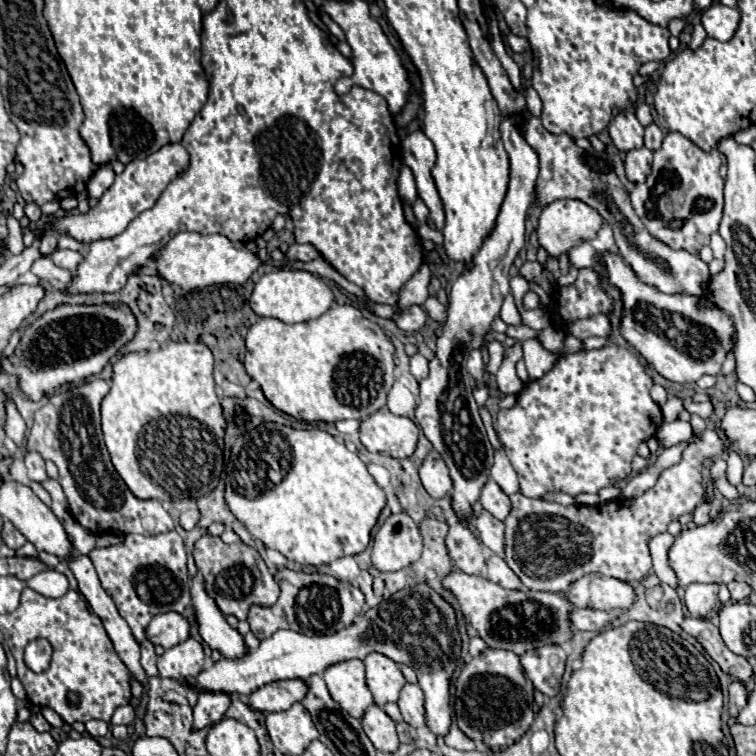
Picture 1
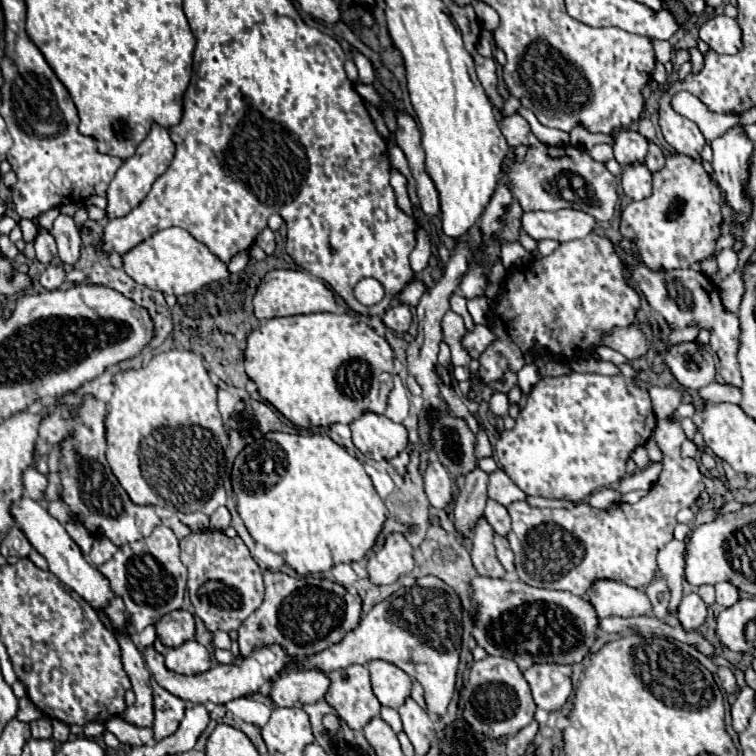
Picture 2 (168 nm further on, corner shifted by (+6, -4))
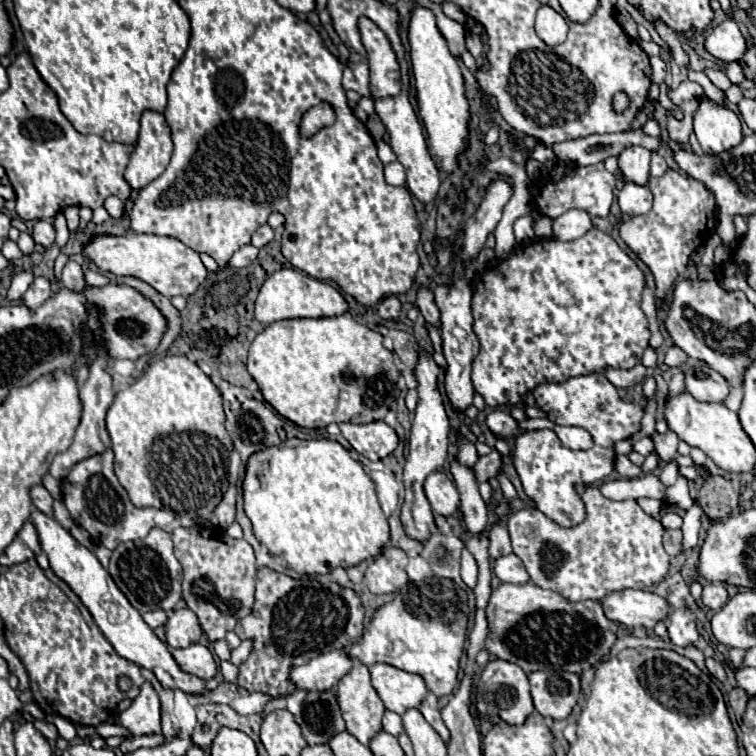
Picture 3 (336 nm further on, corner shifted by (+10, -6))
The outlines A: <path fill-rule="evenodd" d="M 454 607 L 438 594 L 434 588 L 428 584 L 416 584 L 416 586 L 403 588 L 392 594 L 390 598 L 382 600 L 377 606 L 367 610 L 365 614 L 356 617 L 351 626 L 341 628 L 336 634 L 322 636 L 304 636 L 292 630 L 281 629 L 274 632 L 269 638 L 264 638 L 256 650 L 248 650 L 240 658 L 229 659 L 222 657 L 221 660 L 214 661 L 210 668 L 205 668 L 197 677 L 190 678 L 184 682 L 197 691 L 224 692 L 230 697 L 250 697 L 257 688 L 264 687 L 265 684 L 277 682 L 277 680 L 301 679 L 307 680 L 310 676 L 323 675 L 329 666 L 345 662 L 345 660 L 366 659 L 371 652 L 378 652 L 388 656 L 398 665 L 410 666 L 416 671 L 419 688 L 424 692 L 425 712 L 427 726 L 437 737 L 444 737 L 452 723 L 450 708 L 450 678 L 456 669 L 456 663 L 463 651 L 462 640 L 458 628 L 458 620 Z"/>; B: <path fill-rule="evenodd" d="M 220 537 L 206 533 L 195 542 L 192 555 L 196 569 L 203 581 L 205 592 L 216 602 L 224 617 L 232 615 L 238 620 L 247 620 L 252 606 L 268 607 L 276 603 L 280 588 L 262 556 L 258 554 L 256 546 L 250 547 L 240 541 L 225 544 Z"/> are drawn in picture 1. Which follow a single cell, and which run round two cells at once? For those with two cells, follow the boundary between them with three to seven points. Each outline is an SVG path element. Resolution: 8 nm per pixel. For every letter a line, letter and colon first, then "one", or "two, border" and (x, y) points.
A: one
B: one

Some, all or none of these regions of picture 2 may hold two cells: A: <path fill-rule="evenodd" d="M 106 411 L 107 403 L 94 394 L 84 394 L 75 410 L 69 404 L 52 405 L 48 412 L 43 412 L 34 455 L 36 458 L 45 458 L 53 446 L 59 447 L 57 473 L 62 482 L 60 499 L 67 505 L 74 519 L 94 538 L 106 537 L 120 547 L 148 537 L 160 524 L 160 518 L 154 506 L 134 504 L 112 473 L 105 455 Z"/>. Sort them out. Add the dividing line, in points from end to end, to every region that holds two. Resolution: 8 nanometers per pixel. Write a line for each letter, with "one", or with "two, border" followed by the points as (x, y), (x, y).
A: one

